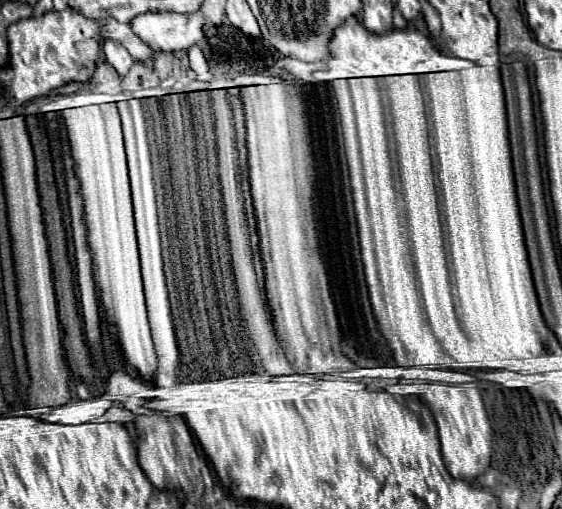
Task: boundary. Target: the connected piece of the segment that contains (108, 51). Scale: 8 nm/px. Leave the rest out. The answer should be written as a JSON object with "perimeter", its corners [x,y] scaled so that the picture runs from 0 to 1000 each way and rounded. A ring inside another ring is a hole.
{"perimeter":[[[189,79],[185,90],[181,90],[181,98],[189,106],[189,118],[206,134],[206,141],[214,149],[224,149],[228,138],[235,134],[235,126],[238,126],[231,102],[214,83],[203,83],[203,79]]]}

